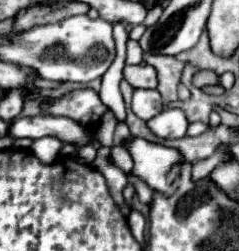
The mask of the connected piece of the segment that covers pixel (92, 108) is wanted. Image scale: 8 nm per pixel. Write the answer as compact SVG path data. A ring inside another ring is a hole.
M91 89L69 93L69 95L61 97L59 101L55 101L51 105L43 105L43 107L49 111L49 115L71 117L79 123L89 125L91 129L97 125L99 117L107 111L107 107L101 103L99 95Z

